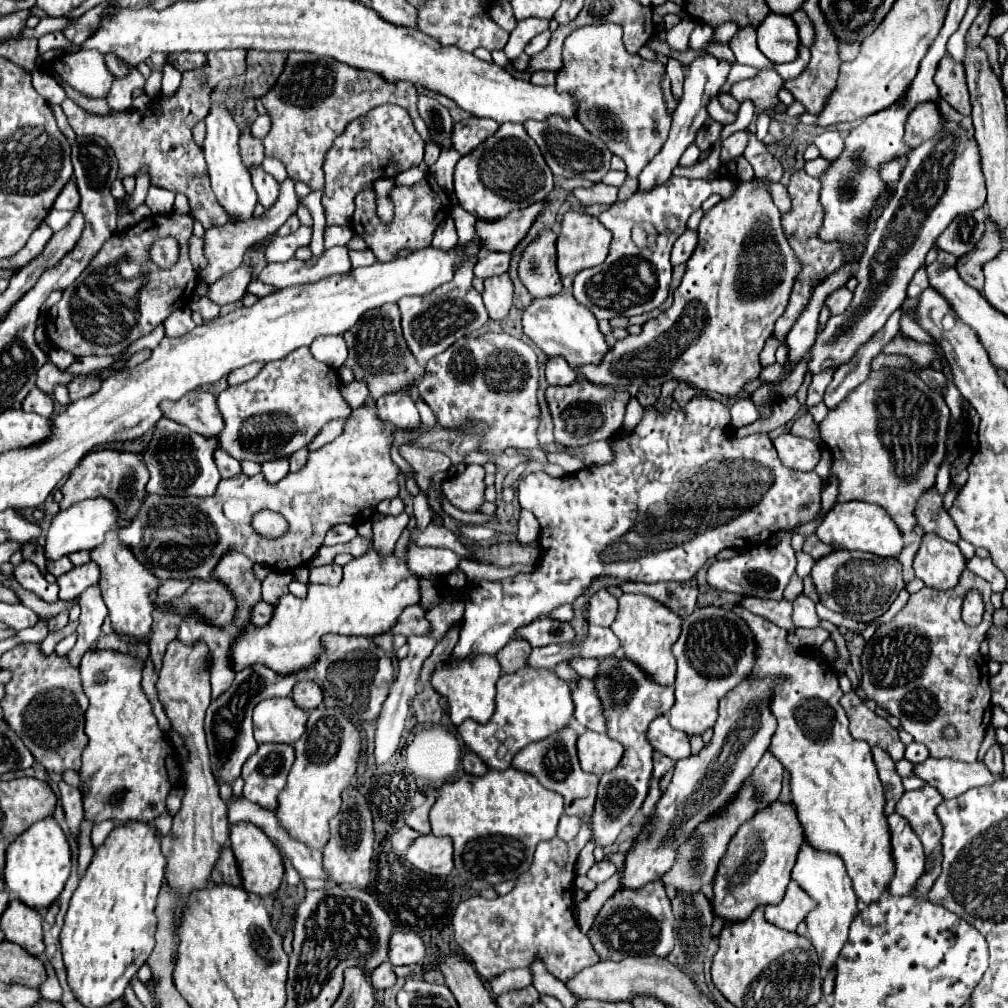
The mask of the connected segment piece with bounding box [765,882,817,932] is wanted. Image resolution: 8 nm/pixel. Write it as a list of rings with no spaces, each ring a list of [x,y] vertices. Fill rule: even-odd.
[[[789,882],[785,898],[775,906],[765,908],[765,918],[767,918],[767,922],[771,922],[783,930],[795,932],[799,922],[803,922],[807,912],[813,910],[815,906],[817,904],[799,888],[797,882]]]

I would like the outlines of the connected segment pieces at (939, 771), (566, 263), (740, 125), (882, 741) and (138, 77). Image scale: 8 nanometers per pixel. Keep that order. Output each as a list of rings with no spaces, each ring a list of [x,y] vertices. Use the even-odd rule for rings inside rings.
[[[927,758],[925,762],[915,764],[913,774],[931,784],[933,788],[937,788],[945,800],[957,798],[969,788],[993,784],[995,780],[1001,778],[993,776],[981,762],[969,764],[953,758],[941,758],[941,760]]]
[[[567,212],[563,216],[561,232],[557,238],[557,270],[559,270],[561,278],[575,276],[577,272],[581,272],[585,268],[605,262],[605,258],[609,254],[609,244],[611,244],[611,234],[595,216],[589,216],[585,212],[583,214]]]
[[[750,100],[741,103],[736,121],[723,127],[720,140],[723,141],[731,134],[746,129],[753,120],[755,109],[754,104]]]
[[[855,692],[843,694],[841,706],[847,712],[847,718],[851,722],[849,728],[855,738],[867,740],[869,746],[879,746],[879,748],[887,750],[895,762],[903,758],[905,744],[899,740],[897,730],[891,728],[891,724],[885,718],[881,718],[873,710],[869,710]]]
[[[132,67],[130,74],[122,79],[113,81],[107,94],[106,102],[115,111],[129,110],[132,105],[131,94],[136,88],[143,88],[145,79],[137,67]]]

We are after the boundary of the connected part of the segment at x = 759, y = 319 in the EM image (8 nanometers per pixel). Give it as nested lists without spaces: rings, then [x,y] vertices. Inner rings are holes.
[[[755,178],[751,182],[741,182],[737,186],[737,192],[733,192],[733,196],[729,200],[721,200],[715,208],[711,208],[709,212],[705,212],[705,216],[701,218],[701,224],[699,224],[699,230],[697,230],[697,236],[699,236],[699,242],[697,242],[697,248],[695,252],[691,254],[691,258],[687,260],[687,270],[683,274],[683,282],[681,286],[675,290],[675,300],[673,304],[663,310],[657,318],[651,318],[647,320],[643,326],[641,326],[641,334],[631,334],[627,338],[621,338],[617,340],[603,356],[601,364],[587,364],[587,366],[579,366],[577,372],[597,384],[597,386],[661,386],[663,382],[667,380],[677,380],[677,382],[685,382],[687,386],[691,388],[697,388],[697,390],[703,390],[703,392],[717,392],[717,394],[723,394],[723,396],[737,396],[743,386],[749,382],[749,380],[755,380],[761,372],[761,364],[759,364],[759,352],[765,344],[765,340],[773,334],[773,326],[777,322],[777,318],[785,312],[785,306],[787,306],[787,300],[789,300],[789,294],[791,294],[791,288],[795,284],[795,276],[797,276],[797,268],[801,268],[797,264],[797,258],[793,256],[793,250],[789,248],[789,242],[785,240],[785,234],[783,234],[783,228],[781,228],[781,214],[777,212],[777,206],[769,200],[769,194],[765,194],[765,188],[761,188],[761,192],[757,192],[757,188],[753,188],[751,184],[755,184]]]

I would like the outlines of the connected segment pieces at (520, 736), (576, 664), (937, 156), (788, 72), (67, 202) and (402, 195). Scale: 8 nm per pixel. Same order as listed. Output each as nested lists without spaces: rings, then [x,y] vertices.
[[[523,668],[521,672],[503,674],[499,678],[499,682],[497,682],[497,708],[487,724],[477,724],[473,720],[465,720],[457,730],[459,730],[465,746],[471,752],[475,752],[491,770],[507,770],[511,766],[513,756],[521,748],[525,748],[531,742],[541,742],[541,740],[549,738],[551,734],[563,730],[565,726],[569,726],[573,712],[575,712],[575,704],[571,698],[571,688],[565,680],[561,680],[555,672],[545,670],[545,668]]]
[[[573,658],[569,660],[569,666],[583,678],[593,678],[595,672],[597,672],[597,660],[591,660],[591,658]]]
[[[941,114],[941,130],[937,132],[937,136],[929,138],[925,144],[921,144],[919,148],[909,152],[905,170],[896,185],[897,188],[895,188],[889,204],[885,206],[885,210],[881,212],[881,216],[875,222],[875,230],[867,238],[865,250],[861,254],[861,260],[859,260],[859,266],[855,272],[855,278],[859,280],[859,284],[853,292],[853,300],[851,300],[849,308],[839,316],[831,316],[829,322],[825,324],[825,328],[817,334],[815,344],[811,346],[807,372],[813,376],[823,370],[839,368],[839,366],[847,364],[853,358],[853,354],[865,342],[869,342],[871,336],[877,334],[885,326],[887,318],[903,304],[903,300],[907,298],[905,290],[907,290],[913,274],[917,272],[917,268],[923,266],[927,252],[933,248],[937,236],[949,226],[949,222],[955,216],[973,212],[985,204],[987,192],[985,192],[985,176],[981,172],[981,154],[979,154],[977,140],[973,136],[969,136],[969,132],[959,122],[953,122]]]
[[[801,46],[801,58],[789,62],[789,64],[781,64],[781,66],[775,66],[775,70],[785,78],[785,80],[791,80],[791,78],[797,78],[803,68],[809,64],[809,48]]]
[[[71,178],[71,180],[63,186],[63,190],[59,192],[53,208],[55,208],[55,210],[77,210],[77,204],[79,204],[77,184],[75,184],[75,180]]]
[[[427,176],[423,180],[419,180],[417,184],[413,184],[413,186],[395,186],[389,192],[389,198],[395,206],[395,216],[389,224],[383,224],[383,228],[375,228],[375,190],[363,190],[363,192],[357,194],[355,214],[353,214],[353,220],[351,220],[353,232],[357,232],[357,236],[361,236],[367,242],[367,246],[375,252],[375,256],[381,262],[393,260],[395,252],[399,252],[403,248],[417,250],[417,248],[429,246],[435,228],[451,212],[447,192],[443,188],[439,188],[435,184],[435,180],[431,180]]]

